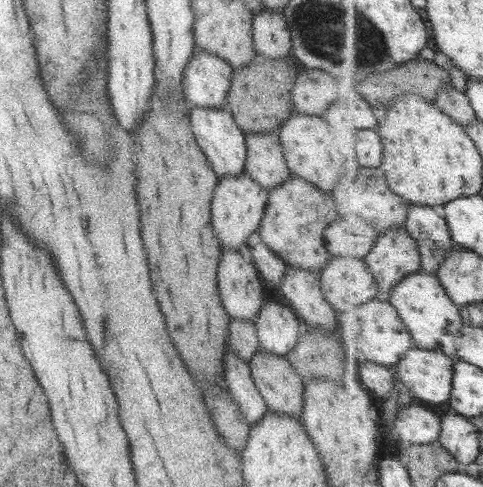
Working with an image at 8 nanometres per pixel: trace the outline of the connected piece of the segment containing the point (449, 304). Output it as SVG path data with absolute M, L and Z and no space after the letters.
M424 271L409 274L397 286L393 286L388 300L400 313L401 318L408 325L417 347L423 350L445 352L455 359L457 355L456 341L461 338L461 328L464 328L464 317L461 308L448 296L437 274Z

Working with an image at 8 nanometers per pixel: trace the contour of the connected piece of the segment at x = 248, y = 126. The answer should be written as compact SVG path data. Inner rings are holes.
M255 54L243 68L232 68L231 85L226 96L226 108L230 111L237 128L244 134L276 132L279 126L293 114L291 89L298 70L291 57L269 58Z

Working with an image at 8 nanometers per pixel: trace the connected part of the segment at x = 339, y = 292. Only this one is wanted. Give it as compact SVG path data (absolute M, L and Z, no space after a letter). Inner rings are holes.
M332 257L319 274L324 300L334 310L355 310L381 297L379 283L364 258Z

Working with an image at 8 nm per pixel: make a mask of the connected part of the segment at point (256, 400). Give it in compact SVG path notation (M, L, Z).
M229 344L225 346L223 354L223 376L228 392L239 404L239 412L245 416L249 427L257 424L257 420L261 420L261 416L267 412L267 405L253 384L248 363L237 358Z

